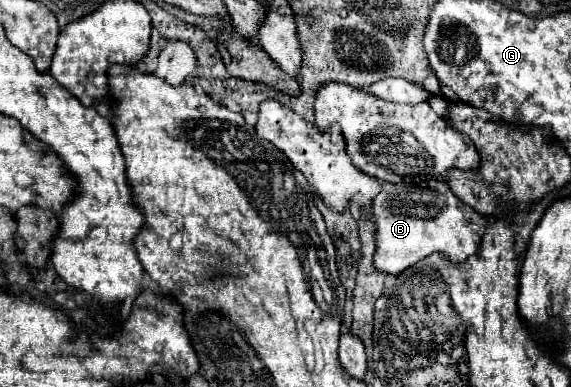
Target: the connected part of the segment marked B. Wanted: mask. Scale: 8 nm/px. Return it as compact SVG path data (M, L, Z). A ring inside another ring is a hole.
M404 178L398 184L386 182L374 200L374 216L378 240L374 266L394 276L430 254L442 254L452 264L460 264L478 252L488 226L486 216L480 216L472 206L458 200L444 180L434 178Z

